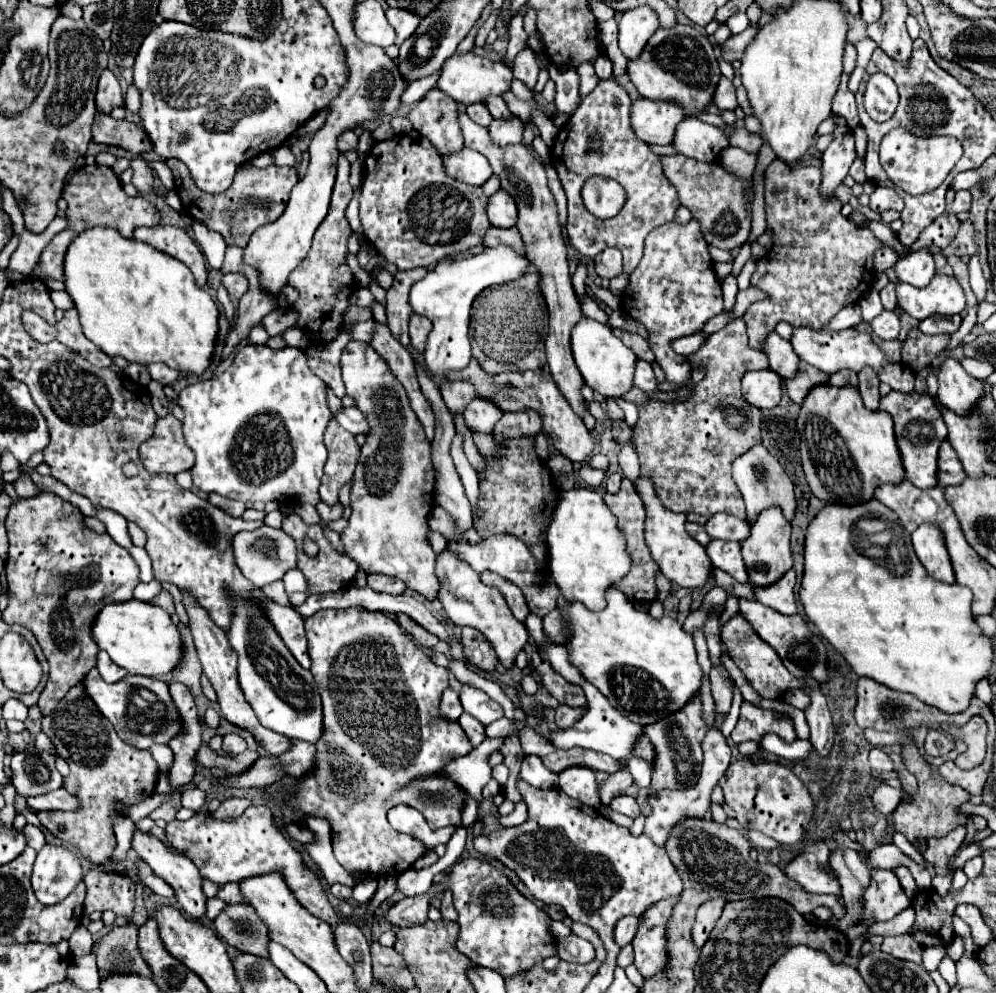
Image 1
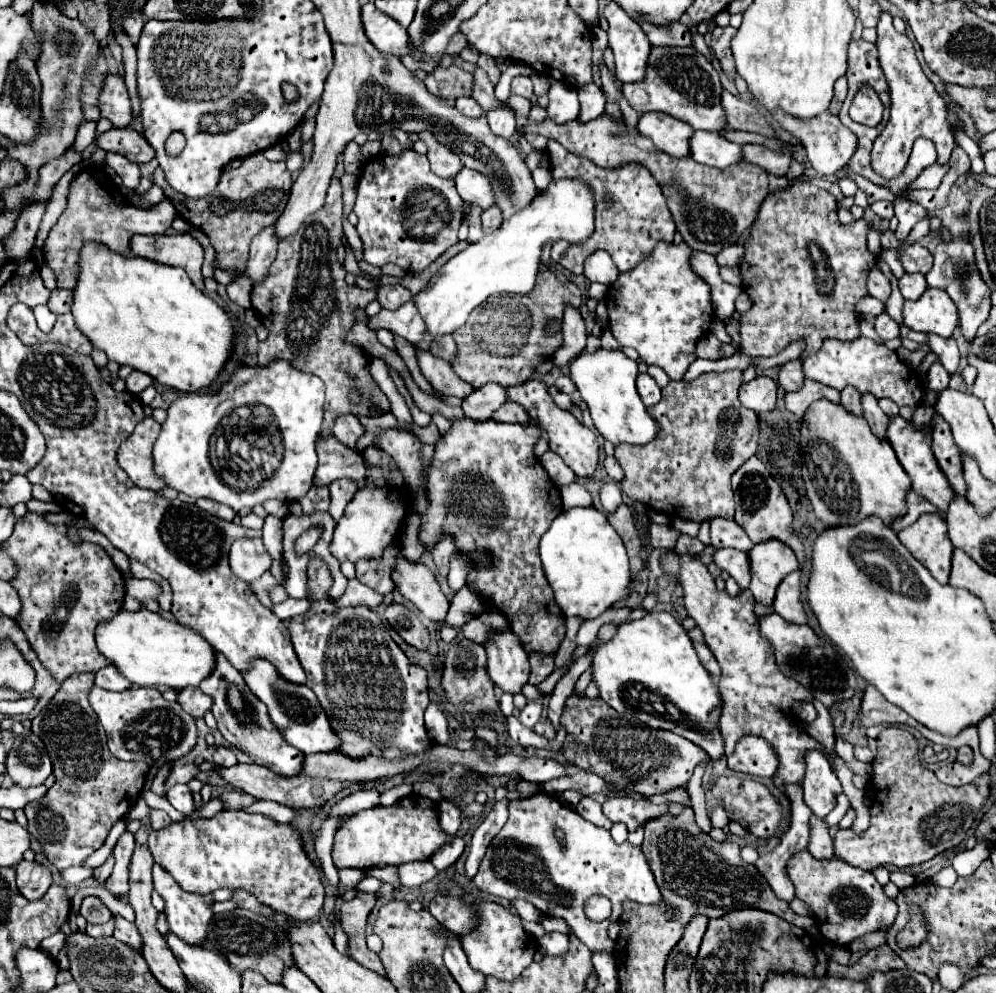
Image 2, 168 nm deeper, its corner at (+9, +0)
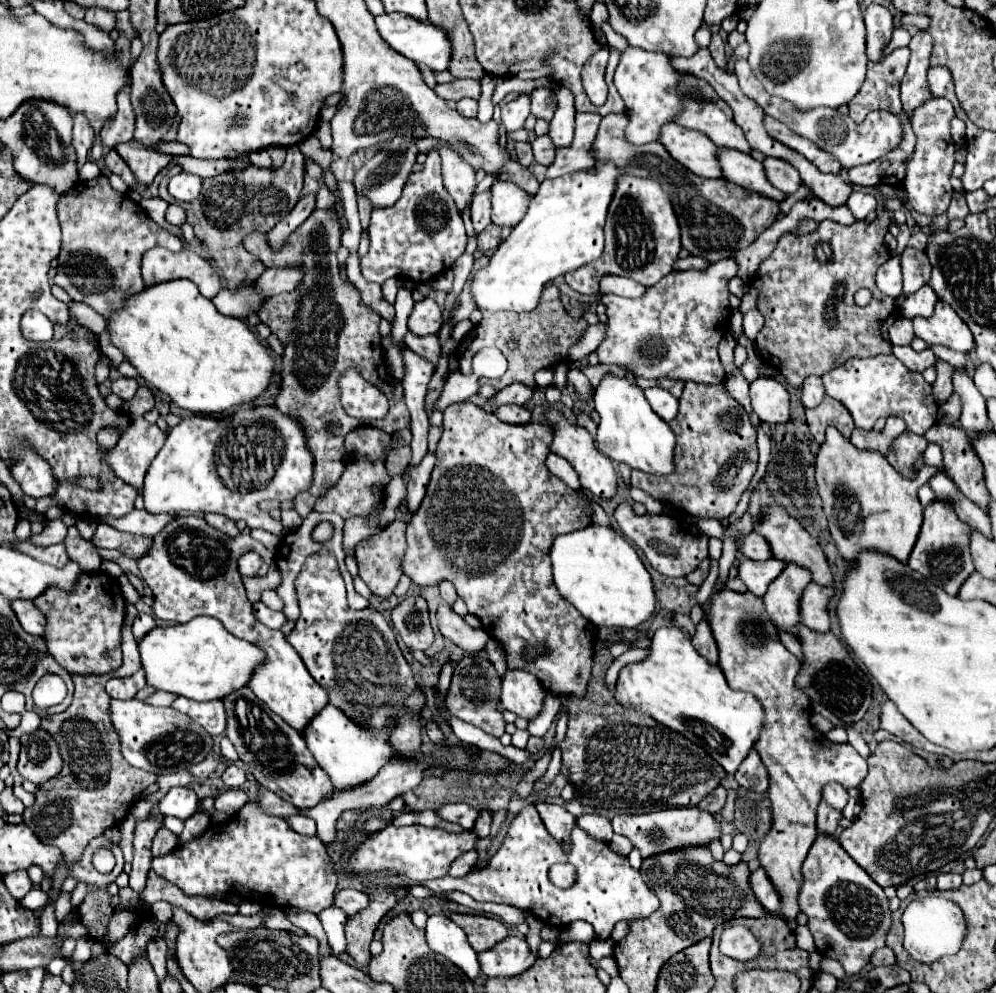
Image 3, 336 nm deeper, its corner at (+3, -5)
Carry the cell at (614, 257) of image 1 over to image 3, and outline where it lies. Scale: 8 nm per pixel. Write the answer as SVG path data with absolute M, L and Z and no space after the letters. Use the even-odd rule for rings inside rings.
M603 276L601 278L601 294L617 294L627 298L637 298L645 294L645 286L637 284L631 278L623 276Z

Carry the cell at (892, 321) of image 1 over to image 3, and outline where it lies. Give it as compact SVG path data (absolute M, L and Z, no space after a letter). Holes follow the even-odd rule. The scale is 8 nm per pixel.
M897 318L893 322L893 326L889 328L889 338L893 344L899 344L899 346L909 346L911 340L915 338L915 332L913 332L913 322L909 318Z

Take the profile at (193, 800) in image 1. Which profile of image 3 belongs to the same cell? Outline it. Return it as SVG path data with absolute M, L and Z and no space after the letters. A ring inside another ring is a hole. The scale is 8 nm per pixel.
M171 788L161 800L159 800L159 812L163 816L175 816L181 820L187 820L197 810L197 796L191 788Z

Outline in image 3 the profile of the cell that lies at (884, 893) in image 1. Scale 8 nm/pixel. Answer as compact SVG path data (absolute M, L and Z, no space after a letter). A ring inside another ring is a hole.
M817 834L803 862L803 876L799 906L809 916L815 948L823 956L837 960L847 976L859 974L869 964L873 952L885 946L885 936L891 926L889 900L883 888L855 864L831 834Z

